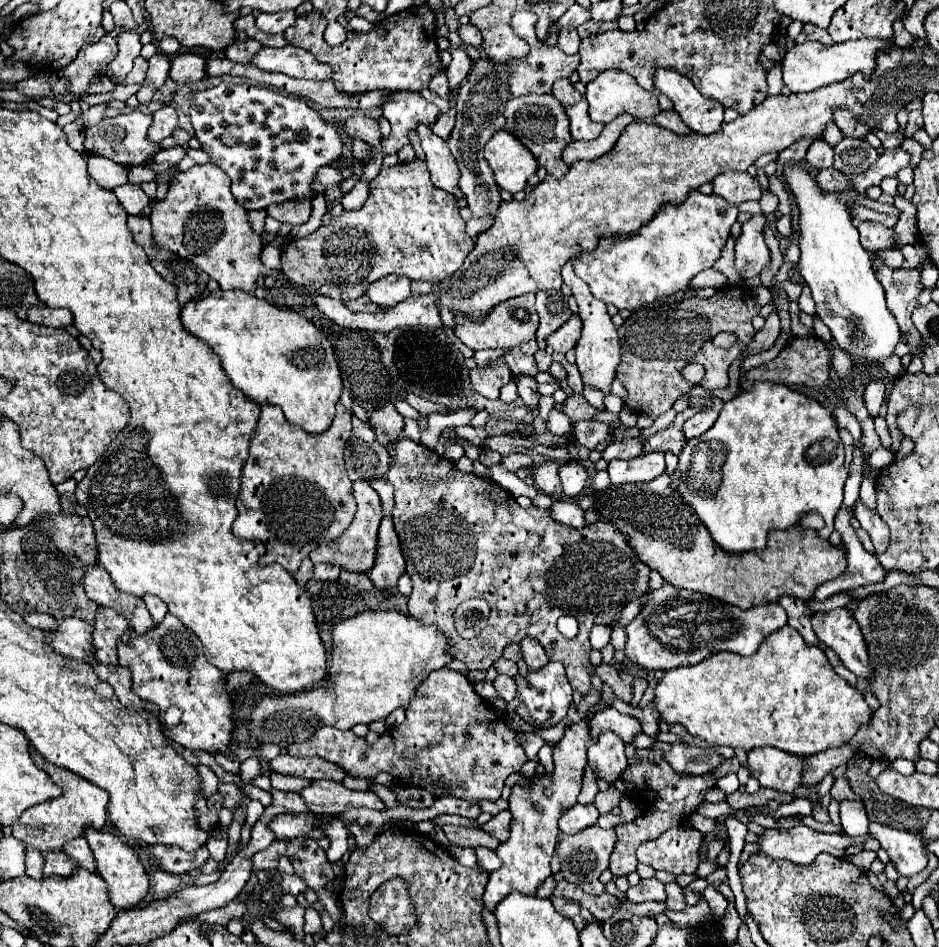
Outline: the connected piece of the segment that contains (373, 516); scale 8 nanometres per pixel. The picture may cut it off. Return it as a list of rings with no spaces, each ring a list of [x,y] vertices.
[[[359,480],[359,482],[355,482],[353,490],[355,490],[355,502],[357,502],[357,514],[355,514],[353,524],[337,540],[333,540],[329,544],[323,544],[317,550],[313,550],[309,554],[309,558],[315,564],[317,562],[331,562],[331,564],[337,564],[337,566],[341,566],[343,570],[349,570],[349,572],[369,572],[371,566],[375,564],[377,530],[379,530],[379,524],[381,524],[381,518],[383,518],[381,500],[379,500],[377,492],[369,486],[369,482]]]

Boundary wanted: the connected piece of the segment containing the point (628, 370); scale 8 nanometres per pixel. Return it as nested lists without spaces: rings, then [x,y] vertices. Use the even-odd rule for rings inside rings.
[[[743,284],[723,286],[711,298],[689,298],[677,304],[665,306],[645,306],[625,320],[619,328],[621,340],[621,364],[617,370],[619,382],[627,388],[627,406],[637,414],[649,414],[651,418],[667,412],[677,398],[689,394],[693,384],[681,378],[681,370],[689,362],[699,362],[705,366],[707,374],[701,380],[703,388],[727,388],[729,376],[727,370],[739,354],[751,344],[755,336],[755,328],[751,326],[751,318],[761,310],[751,288]],[[719,332],[731,332],[737,336],[733,348],[717,348],[713,344],[713,336]]]

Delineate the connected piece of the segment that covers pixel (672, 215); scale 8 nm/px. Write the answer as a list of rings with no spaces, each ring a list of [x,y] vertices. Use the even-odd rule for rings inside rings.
[[[693,190],[685,202],[665,204],[659,208],[645,228],[639,228],[633,234],[603,236],[603,240],[599,240],[599,248],[581,252],[573,258],[573,270],[589,284],[595,298],[605,304],[613,304],[619,310],[635,310],[661,296],[685,290],[693,276],[711,268],[729,238],[737,214],[737,206],[727,204],[721,196],[707,196]],[[719,208],[727,208],[725,214],[719,214]]]

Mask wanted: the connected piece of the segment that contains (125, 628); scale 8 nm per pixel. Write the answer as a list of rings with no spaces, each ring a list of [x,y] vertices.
[[[99,608],[95,618],[95,658],[101,664],[117,664],[117,644],[129,640],[129,622],[111,608]]]

